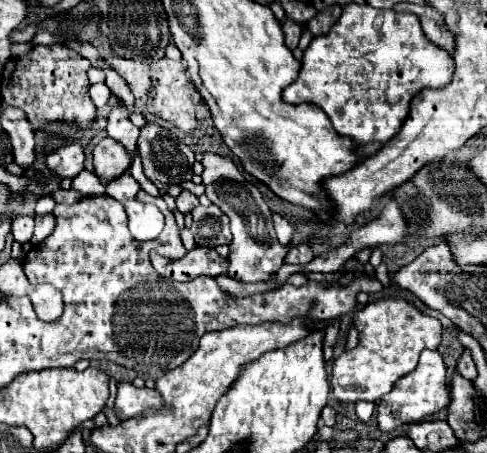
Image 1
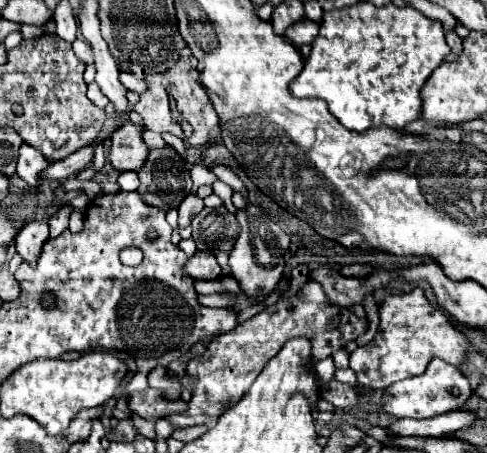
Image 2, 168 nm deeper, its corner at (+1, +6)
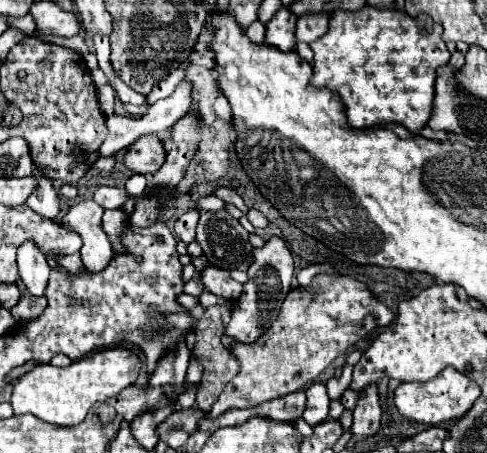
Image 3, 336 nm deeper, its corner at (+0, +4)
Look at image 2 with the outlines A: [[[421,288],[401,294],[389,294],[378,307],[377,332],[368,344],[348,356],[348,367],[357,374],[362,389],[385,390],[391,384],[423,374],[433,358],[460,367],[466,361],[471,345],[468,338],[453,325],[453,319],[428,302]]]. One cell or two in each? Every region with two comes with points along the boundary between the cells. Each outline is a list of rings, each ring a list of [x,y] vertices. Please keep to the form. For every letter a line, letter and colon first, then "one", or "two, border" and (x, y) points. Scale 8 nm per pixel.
A: one

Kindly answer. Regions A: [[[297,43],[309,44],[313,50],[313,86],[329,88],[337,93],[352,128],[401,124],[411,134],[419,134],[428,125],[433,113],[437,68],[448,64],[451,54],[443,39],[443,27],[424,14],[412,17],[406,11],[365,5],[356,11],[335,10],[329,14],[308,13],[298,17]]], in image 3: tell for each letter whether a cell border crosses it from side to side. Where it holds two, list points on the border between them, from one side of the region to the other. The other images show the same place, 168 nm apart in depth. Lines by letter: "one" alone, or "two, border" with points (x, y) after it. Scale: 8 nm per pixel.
A: two, border (330, 14), (326, 31), (309, 45)

